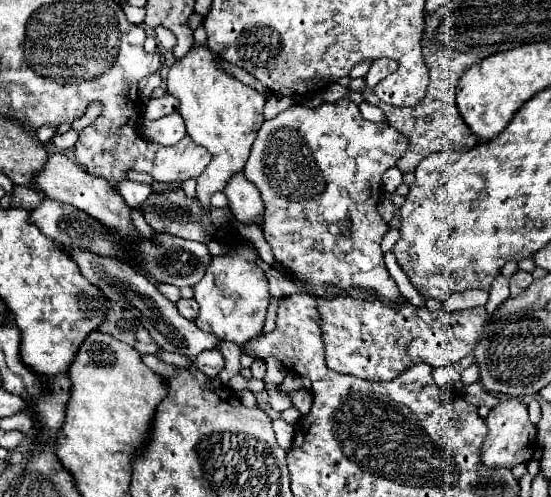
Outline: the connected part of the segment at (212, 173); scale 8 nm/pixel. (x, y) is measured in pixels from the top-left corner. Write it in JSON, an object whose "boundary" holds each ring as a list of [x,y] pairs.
{"boundary":[[[193,44],[187,56],[175,60],[167,74],[167,92],[181,102],[179,112],[187,122],[187,134],[213,156],[207,170],[197,178],[197,198],[203,206],[209,206],[209,196],[223,190],[227,180],[243,170],[257,130],[263,124],[265,96],[227,74],[219,66],[219,56],[205,44]]]}

